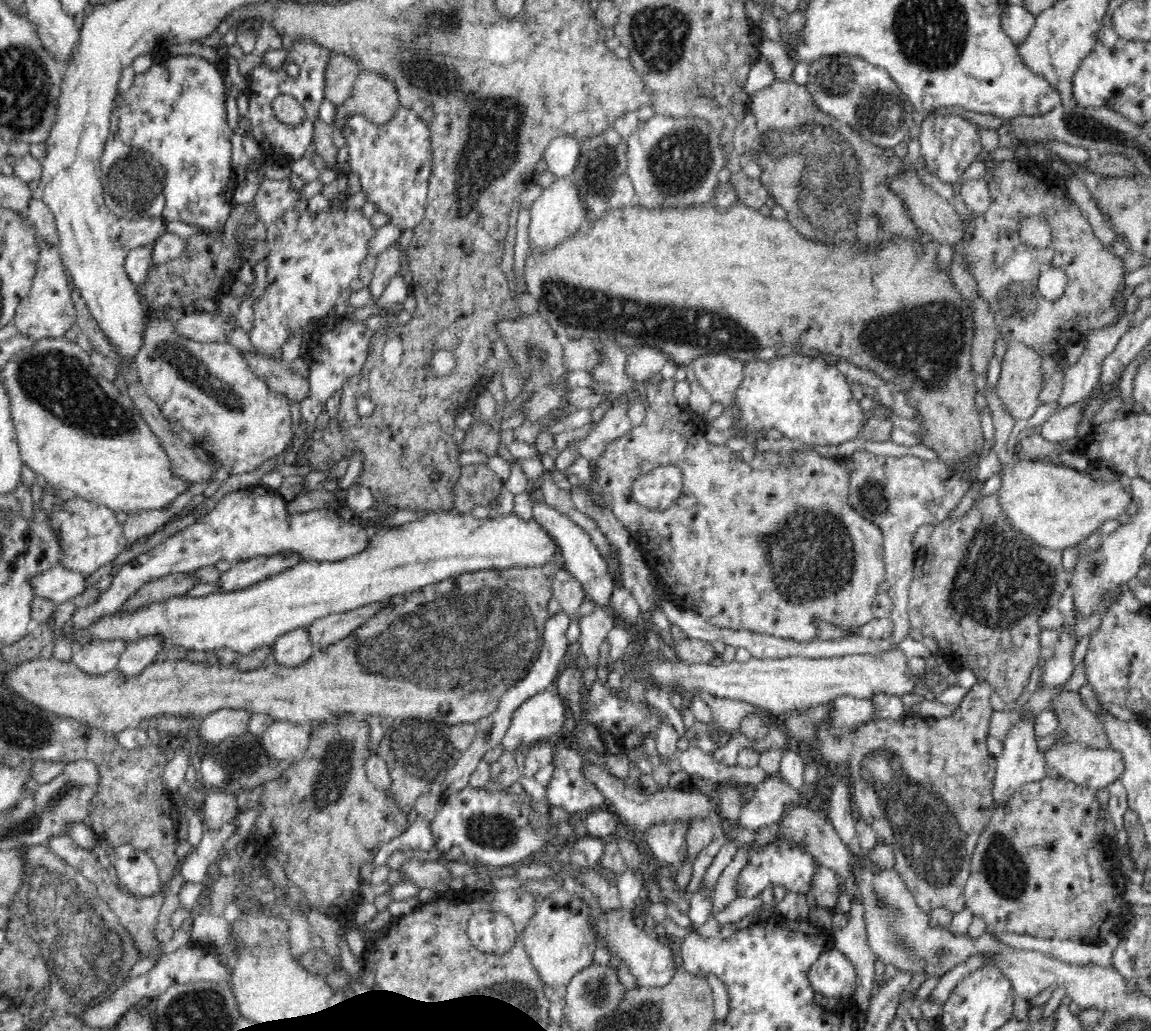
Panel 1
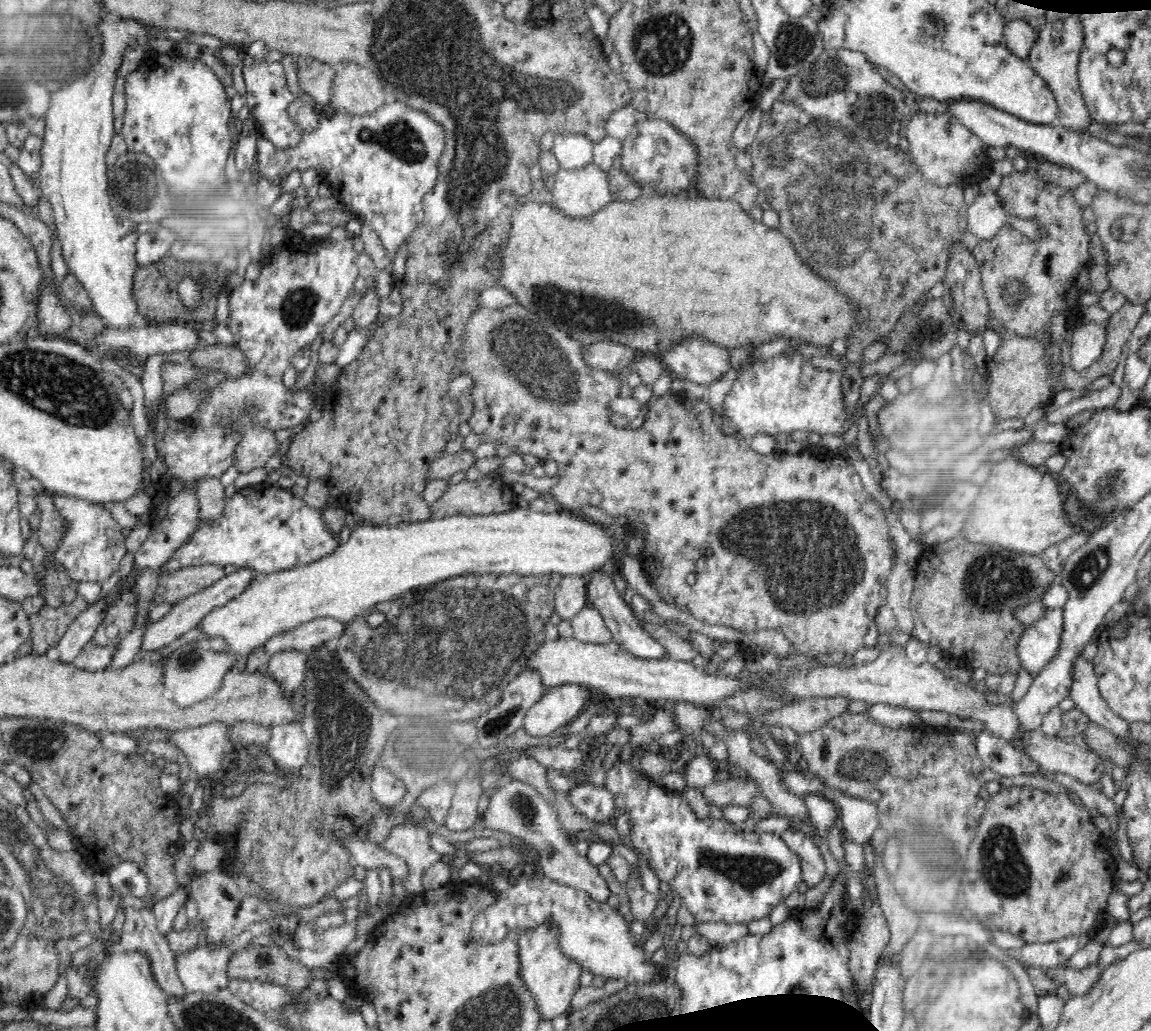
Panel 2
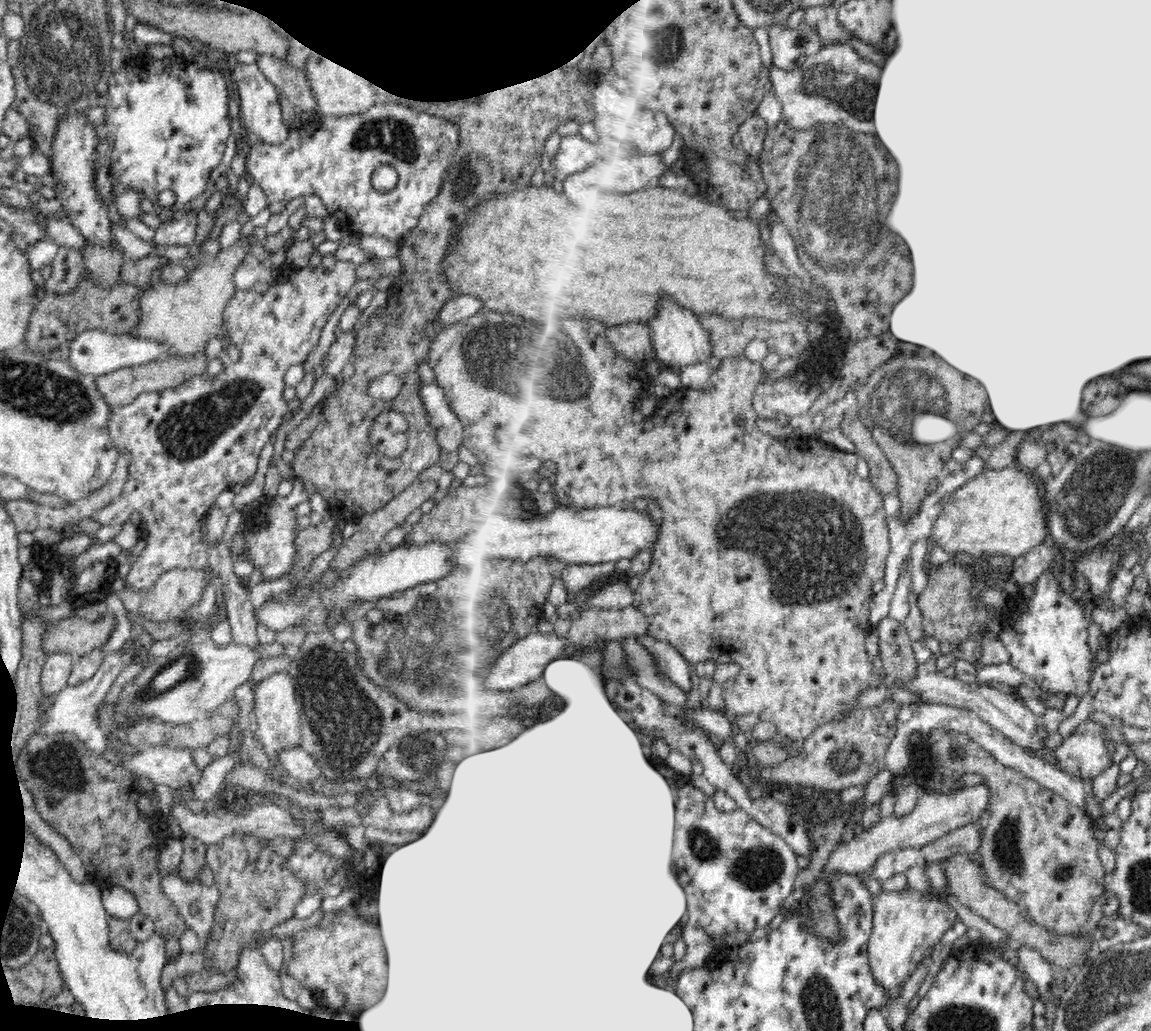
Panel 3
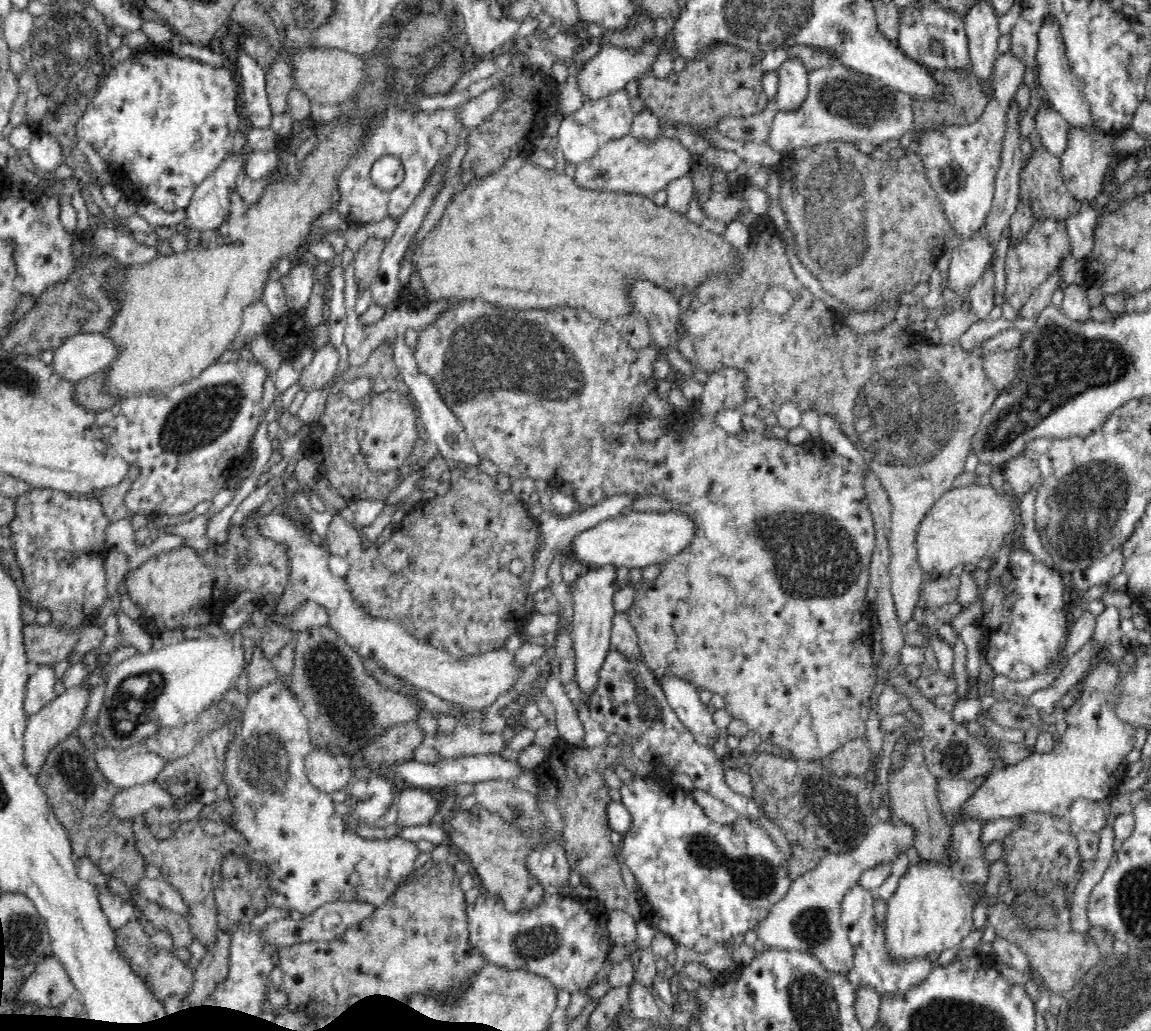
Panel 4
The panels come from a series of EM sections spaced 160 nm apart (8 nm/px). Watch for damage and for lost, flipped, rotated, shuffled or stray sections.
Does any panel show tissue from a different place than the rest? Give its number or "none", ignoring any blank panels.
none

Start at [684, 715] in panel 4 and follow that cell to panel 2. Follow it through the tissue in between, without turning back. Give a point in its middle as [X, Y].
[627, 631]

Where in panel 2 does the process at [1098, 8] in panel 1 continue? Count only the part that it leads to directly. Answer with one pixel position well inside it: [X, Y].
[1055, 55]

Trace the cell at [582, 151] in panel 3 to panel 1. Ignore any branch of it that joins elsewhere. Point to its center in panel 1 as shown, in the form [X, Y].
[562, 155]

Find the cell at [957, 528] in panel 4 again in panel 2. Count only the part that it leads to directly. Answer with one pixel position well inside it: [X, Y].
[1021, 514]

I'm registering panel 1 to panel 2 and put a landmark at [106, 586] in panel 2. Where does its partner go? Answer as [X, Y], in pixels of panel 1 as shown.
[106, 586]

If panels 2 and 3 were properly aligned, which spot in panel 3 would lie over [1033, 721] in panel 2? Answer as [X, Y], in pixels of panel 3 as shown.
[1035, 713]

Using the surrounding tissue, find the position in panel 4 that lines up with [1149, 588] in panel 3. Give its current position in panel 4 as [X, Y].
[1147, 596]

